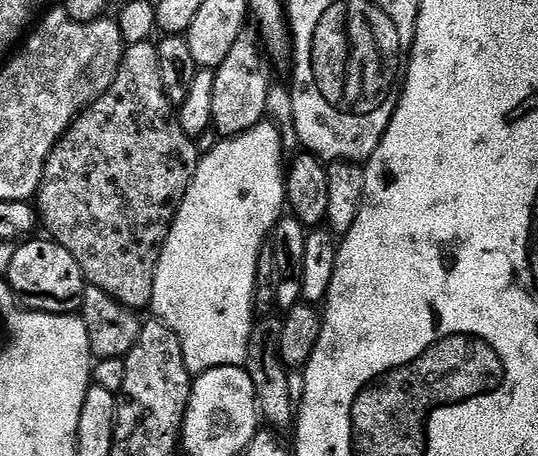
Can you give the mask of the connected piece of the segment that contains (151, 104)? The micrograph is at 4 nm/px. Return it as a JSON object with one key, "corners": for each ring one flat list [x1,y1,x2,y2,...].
{"corners":[[130,44,123,49,124,57,112,85,67,125,68,133,49,150,34,199,39,223,42,228,44,224,48,231,45,233,67,252,71,263,78,266,79,275,84,275,91,287,100,288,129,310,149,303,150,261,165,235,170,205,182,188,176,140,159,108,162,92,157,87,158,55,150,45]]}

